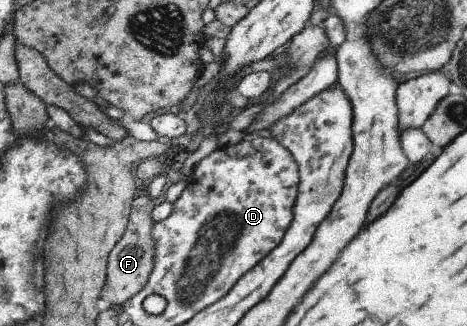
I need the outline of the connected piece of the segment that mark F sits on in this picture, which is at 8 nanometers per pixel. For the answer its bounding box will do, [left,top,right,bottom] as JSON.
[100,193,156,309]

